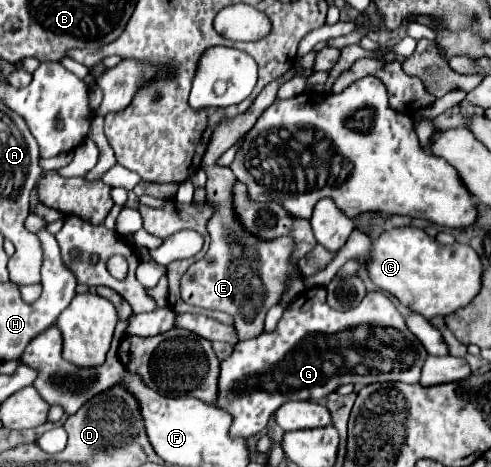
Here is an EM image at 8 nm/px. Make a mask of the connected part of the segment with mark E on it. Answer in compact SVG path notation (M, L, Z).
M310 51L308 54L297 58L295 64L290 68L284 76L280 76L278 80L270 82L252 102L252 106L244 112L244 116L238 116L234 120L222 120L222 124L218 124L218 128L214 130L214 136L208 144L206 156L202 160L202 168L208 174L208 182L206 182L206 192L208 192L208 200L216 204L216 212L208 222L208 232L210 232L210 250L208 254L198 260L196 264L192 264L188 268L188 272L184 274L182 282L180 282L180 296L186 304L190 306L198 306L198 308L206 308L206 310L222 310L230 316L234 316L234 328L238 330L238 338L240 340L250 340L254 336L260 336L264 332L264 318L266 312L278 304L284 288L286 288L286 278L290 272L298 272L296 264L290 264L290 254L294 248L292 238L284 236L284 238L276 238L276 240L260 240L252 234L248 234L242 224L236 220L232 204L230 204L230 188L236 182L234 174L230 168L220 168L216 166L216 160L220 158L220 154L224 154L232 144L236 144L236 140L248 132L256 120L260 118L260 114L276 100L276 92L280 88L282 82L290 80L295 75L295 65L300 65L306 70L312 71L316 52Z

